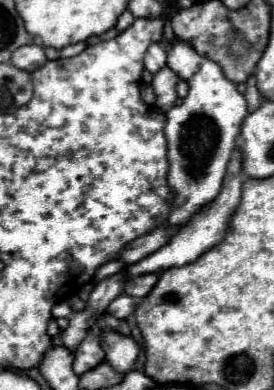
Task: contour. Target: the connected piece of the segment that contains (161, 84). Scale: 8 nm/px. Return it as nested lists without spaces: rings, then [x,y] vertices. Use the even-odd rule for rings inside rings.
[[[163,66],[157,74],[153,74],[153,92],[157,96],[157,108],[161,112],[167,112],[169,108],[175,106],[175,100],[177,100],[177,74],[173,74],[173,70],[169,70],[169,66]]]

